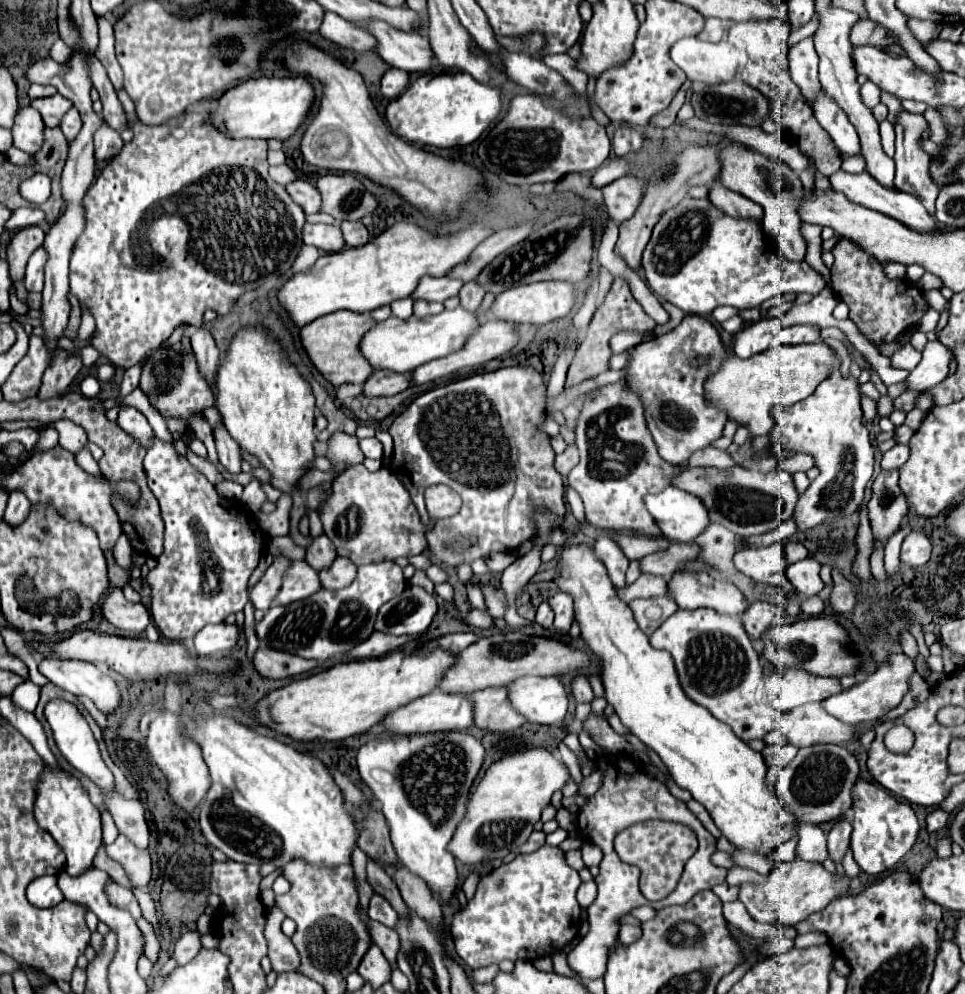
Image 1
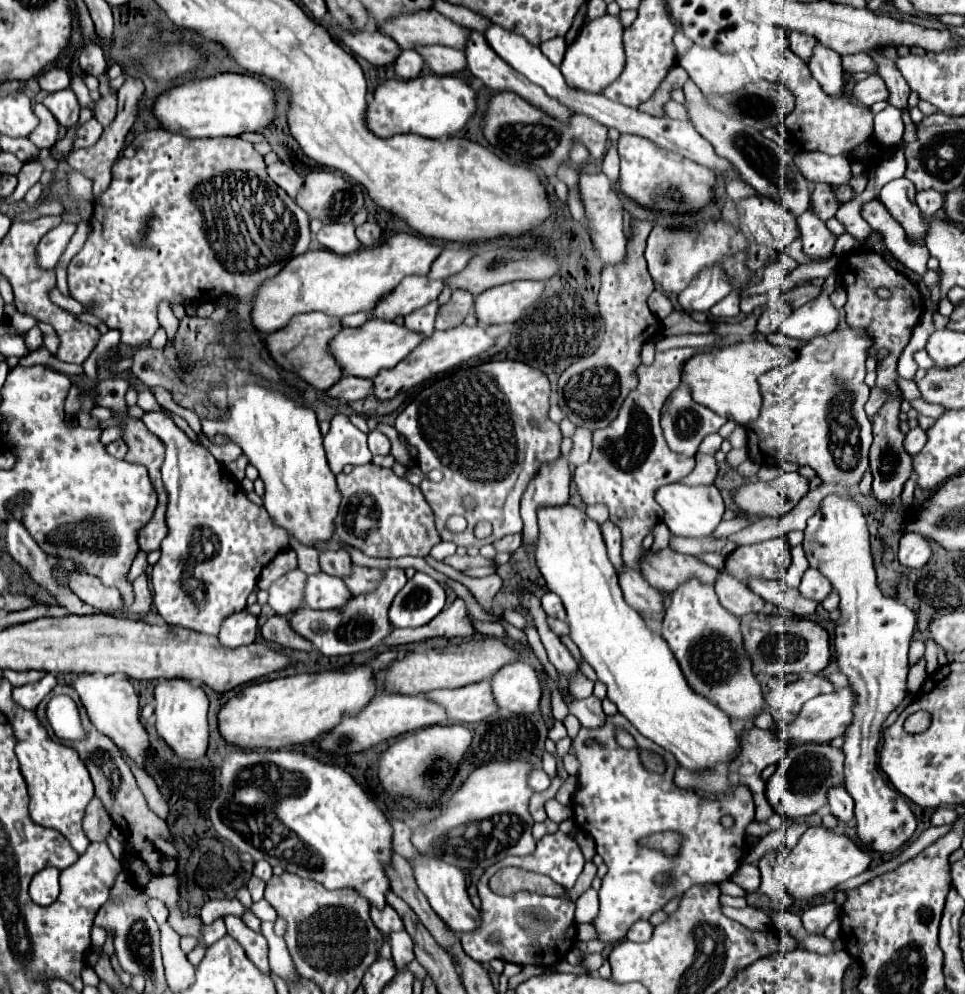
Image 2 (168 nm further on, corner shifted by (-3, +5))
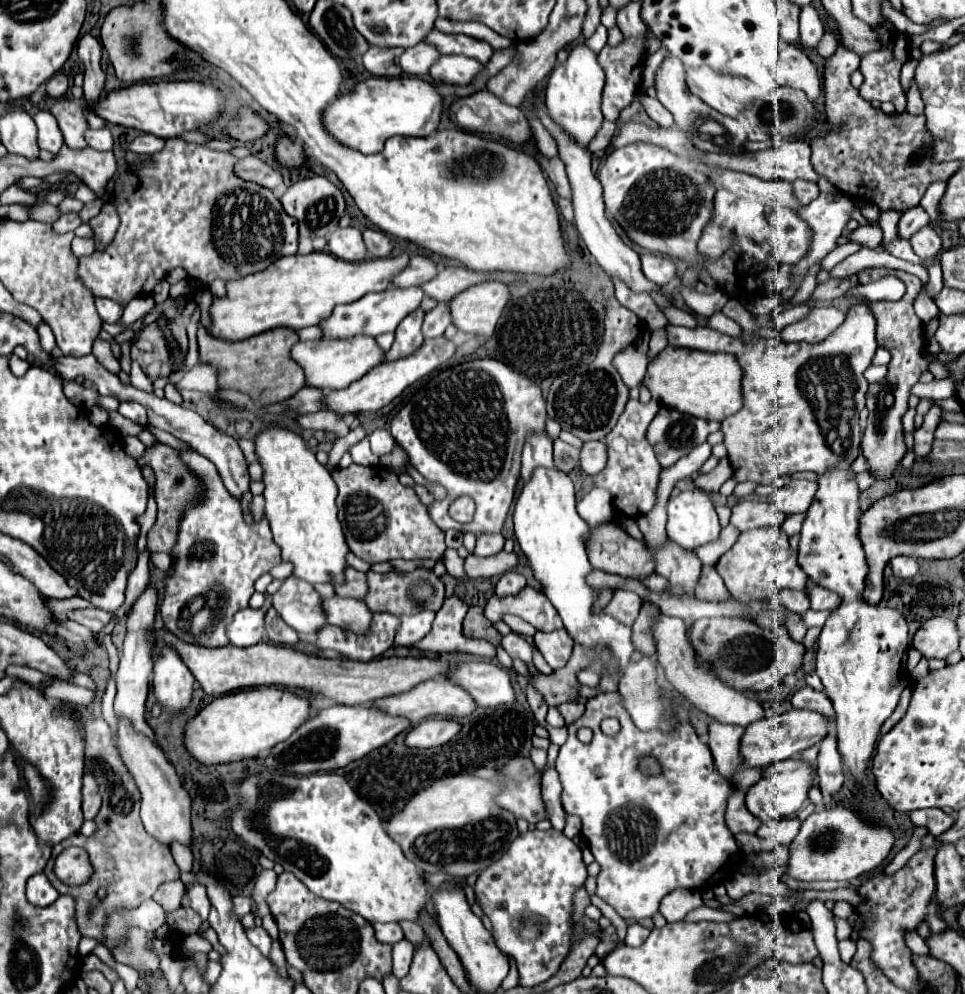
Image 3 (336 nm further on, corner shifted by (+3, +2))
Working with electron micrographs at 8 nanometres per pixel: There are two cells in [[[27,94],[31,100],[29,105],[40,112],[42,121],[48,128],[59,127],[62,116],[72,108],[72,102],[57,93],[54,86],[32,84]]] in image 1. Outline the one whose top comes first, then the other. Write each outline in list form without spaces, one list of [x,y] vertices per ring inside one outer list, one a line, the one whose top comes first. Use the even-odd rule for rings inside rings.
[[[32,84],[27,91],[28,97],[31,99],[50,97],[57,94],[56,88],[50,85]]]
[[[60,93],[50,97],[31,99],[29,105],[40,112],[42,121],[48,128],[59,127],[62,116],[72,108],[72,102]]]

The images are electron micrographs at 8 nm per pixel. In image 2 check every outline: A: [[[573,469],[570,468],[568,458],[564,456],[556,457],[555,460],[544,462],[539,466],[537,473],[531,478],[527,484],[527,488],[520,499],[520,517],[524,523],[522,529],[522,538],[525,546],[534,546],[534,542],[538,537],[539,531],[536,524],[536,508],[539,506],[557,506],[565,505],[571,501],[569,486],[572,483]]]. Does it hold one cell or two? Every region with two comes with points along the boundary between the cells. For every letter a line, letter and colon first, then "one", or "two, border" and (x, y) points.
A: one

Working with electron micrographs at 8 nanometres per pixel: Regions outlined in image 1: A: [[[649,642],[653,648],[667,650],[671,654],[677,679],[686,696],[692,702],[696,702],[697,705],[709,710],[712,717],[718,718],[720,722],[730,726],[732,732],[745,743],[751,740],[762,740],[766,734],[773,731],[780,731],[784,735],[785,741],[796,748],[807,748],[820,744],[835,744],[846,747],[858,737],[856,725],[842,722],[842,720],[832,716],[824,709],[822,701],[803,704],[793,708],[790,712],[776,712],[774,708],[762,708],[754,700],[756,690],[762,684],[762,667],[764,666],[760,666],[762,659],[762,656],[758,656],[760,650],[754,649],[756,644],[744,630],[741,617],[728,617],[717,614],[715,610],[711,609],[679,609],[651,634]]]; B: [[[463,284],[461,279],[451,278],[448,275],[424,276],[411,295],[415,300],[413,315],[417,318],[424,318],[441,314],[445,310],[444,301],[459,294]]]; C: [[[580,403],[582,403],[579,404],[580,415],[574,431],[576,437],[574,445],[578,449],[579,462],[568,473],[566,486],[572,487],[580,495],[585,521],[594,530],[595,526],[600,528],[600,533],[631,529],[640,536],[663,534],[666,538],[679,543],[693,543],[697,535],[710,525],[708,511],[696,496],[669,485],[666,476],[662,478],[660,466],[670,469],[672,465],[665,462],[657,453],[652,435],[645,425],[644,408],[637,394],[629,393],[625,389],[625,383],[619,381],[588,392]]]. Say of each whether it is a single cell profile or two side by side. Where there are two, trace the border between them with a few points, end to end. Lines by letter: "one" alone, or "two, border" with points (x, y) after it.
A: one
B: two, border (415, 301), (418, 298), (426, 298), (429, 301), (435, 300), (443, 303)
C: two, border (669, 485), (659, 491), (648, 493), (642, 499), (644, 507), (661, 533)

